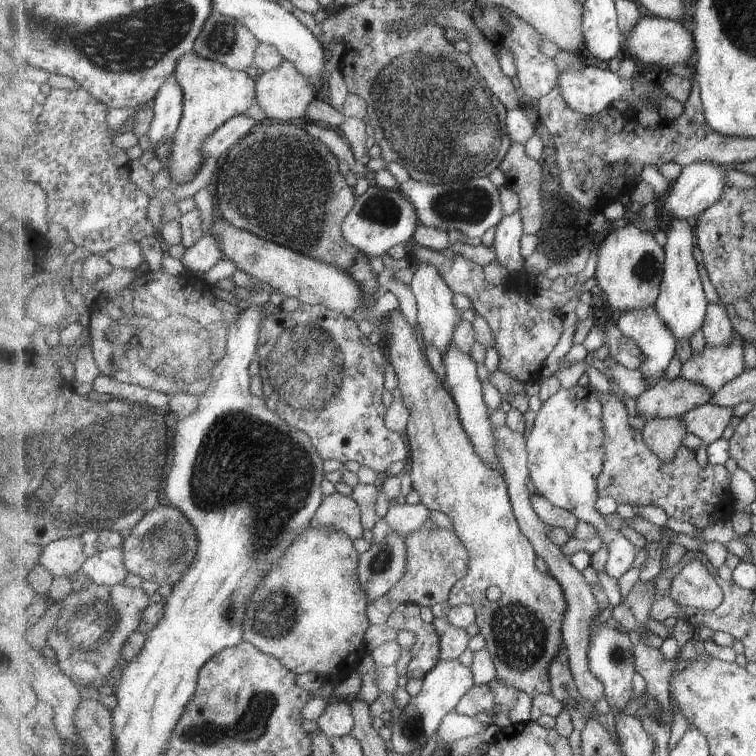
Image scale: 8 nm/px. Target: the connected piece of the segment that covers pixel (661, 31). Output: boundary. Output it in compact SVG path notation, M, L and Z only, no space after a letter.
M643 15L638 25L630 32L624 40L624 47L630 54L645 62L645 64L655 64L669 69L675 64L688 66L696 56L696 42L692 31L687 30L681 21L664 19L658 16Z

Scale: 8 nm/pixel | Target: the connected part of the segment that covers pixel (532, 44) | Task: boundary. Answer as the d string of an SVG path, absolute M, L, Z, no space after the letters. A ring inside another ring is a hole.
M500 7L504 21L508 25L506 35L501 38L498 47L509 49L516 60L518 68L517 78L522 90L530 99L541 100L558 86L560 71L557 64L553 62L549 55L542 49L544 38L542 34L525 19L522 19L515 11L507 7Z

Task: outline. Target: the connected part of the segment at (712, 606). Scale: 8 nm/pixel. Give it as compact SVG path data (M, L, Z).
M695 559L672 580L670 595L679 605L714 611L723 604L724 589L710 564Z

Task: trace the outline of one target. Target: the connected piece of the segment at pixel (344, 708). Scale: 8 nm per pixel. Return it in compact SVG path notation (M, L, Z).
M335 702L327 705L325 712L317 721L318 728L330 739L341 738L352 732L356 725L356 718L353 716L353 709L345 702Z

